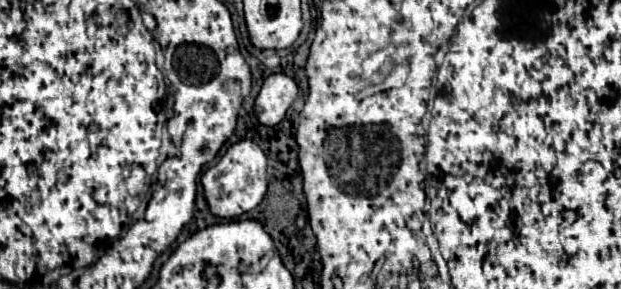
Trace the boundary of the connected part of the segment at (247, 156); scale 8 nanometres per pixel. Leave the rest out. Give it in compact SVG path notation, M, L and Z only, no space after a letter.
M240 140L228 148L228 152L202 174L204 194L210 206L210 212L220 218L238 218L240 214L256 208L268 188L266 180L266 154L260 150L258 144L250 140Z

